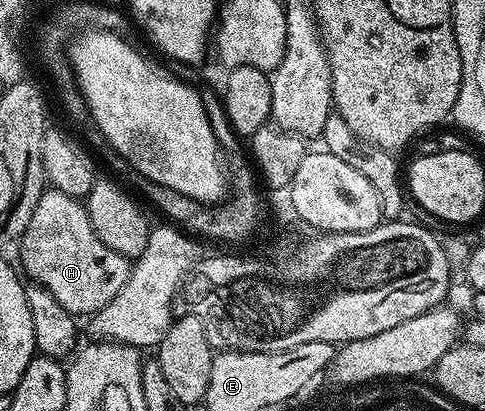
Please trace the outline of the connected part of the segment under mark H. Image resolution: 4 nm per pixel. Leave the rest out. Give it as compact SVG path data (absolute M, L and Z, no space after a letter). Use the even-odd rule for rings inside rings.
M54 189L44 190L43 195L37 201L37 209L33 209L33 217L29 217L29 225L17 240L19 247L19 263L23 266L22 274L26 276L32 284L49 289L53 297L57 297L57 302L61 304L61 309L65 309L70 315L76 317L90 317L117 296L121 287L125 285L126 279L131 272L132 264L127 256L109 249L97 237L93 225L87 216L86 206L80 200L69 197L65 193Z

